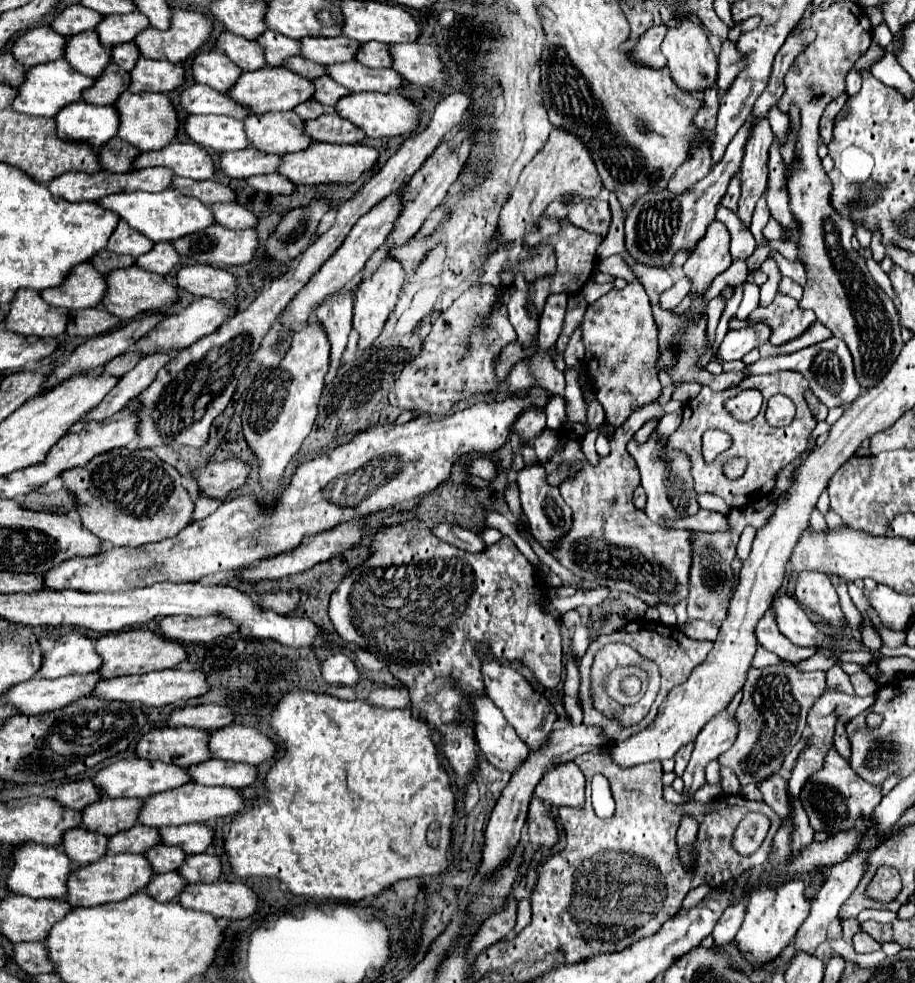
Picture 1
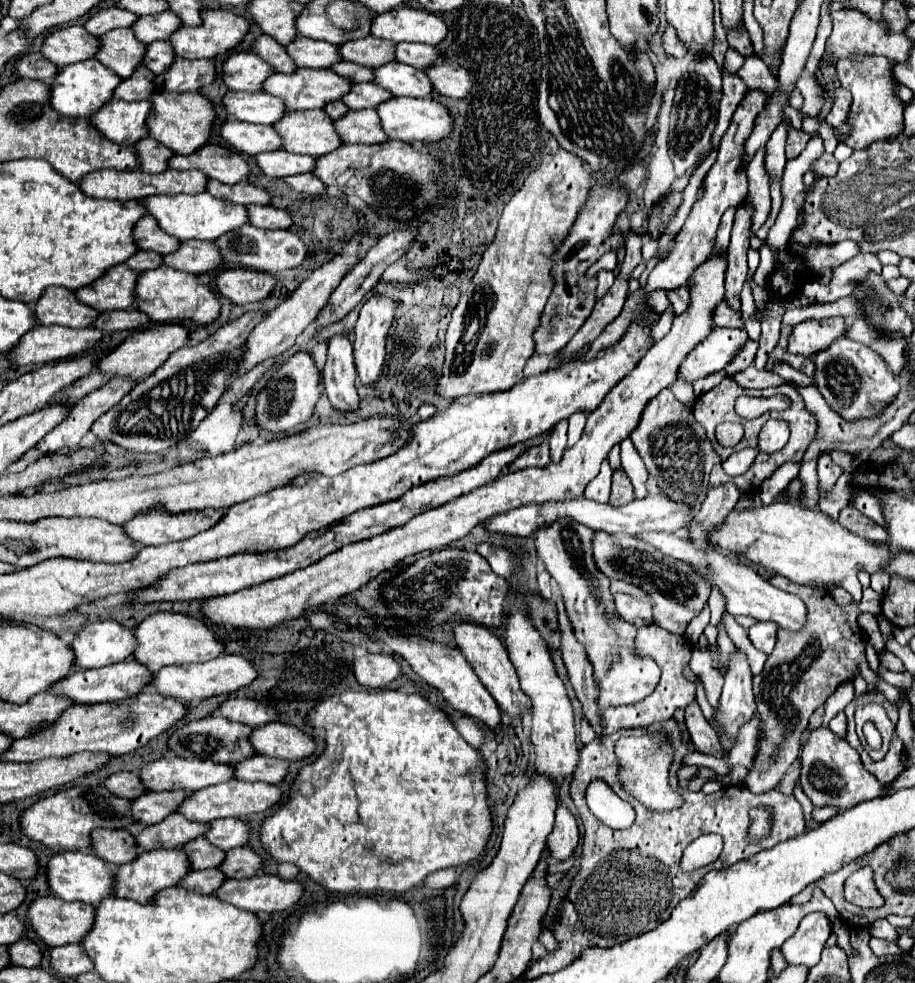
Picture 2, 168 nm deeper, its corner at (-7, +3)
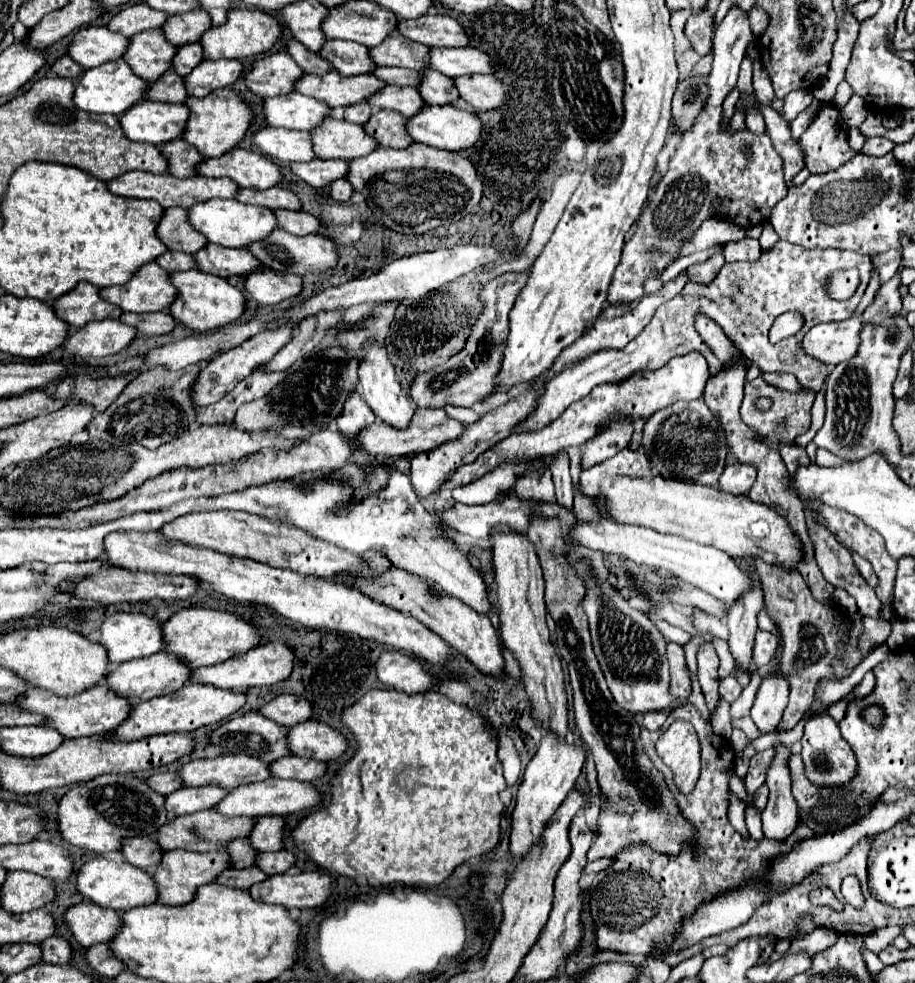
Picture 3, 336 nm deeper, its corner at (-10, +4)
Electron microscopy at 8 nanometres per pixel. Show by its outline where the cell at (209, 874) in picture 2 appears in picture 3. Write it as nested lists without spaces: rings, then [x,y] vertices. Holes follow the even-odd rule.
[[[252,867],[252,869],[230,869],[228,873],[224,873],[224,877],[220,877],[218,883],[228,885],[228,887],[250,889],[252,885],[256,885],[260,881],[266,881],[266,879],[268,879],[268,875],[262,869]]]

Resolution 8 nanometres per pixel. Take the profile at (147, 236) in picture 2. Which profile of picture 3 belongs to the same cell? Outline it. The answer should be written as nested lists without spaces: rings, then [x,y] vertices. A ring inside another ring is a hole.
[[[182,207],[166,209],[156,231],[170,251],[198,253],[202,247],[208,245],[208,239],[190,225],[188,209],[182,209]]]

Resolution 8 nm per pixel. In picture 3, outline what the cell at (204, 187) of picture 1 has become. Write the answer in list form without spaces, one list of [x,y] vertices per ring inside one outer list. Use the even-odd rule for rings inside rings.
[[[272,187],[266,191],[252,191],[252,189],[240,189],[236,199],[240,203],[250,203],[250,205],[260,205],[266,209],[292,209],[292,211],[300,211],[300,199],[282,187]]]

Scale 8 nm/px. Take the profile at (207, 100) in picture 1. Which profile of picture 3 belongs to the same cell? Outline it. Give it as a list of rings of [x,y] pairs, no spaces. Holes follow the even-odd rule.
[[[290,93],[264,99],[264,115],[272,127],[298,131],[308,131],[310,127],[310,131],[314,131],[324,123],[326,117],[332,117],[332,107],[326,101],[318,101],[314,97]]]

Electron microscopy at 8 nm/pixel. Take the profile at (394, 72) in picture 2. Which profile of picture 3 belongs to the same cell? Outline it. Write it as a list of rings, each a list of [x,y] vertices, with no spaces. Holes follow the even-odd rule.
[[[424,69],[424,81],[420,83],[418,91],[428,105],[450,105],[460,99],[454,79],[444,77],[434,69]]]

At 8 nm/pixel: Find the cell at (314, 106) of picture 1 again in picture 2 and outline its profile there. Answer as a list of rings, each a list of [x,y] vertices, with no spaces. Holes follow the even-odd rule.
[[[333,100],[333,102],[329,102],[323,110],[325,110],[325,112],[329,114],[329,118],[333,118],[333,120],[337,120],[337,118],[341,118],[343,114],[349,112],[349,108],[347,108],[341,100]]]

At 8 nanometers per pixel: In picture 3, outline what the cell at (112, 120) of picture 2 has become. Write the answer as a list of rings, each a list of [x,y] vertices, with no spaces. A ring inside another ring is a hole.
[[[144,99],[140,105],[128,109],[122,117],[122,129],[128,139],[152,143],[162,147],[164,143],[182,137],[188,121],[188,107],[182,103],[160,103]]]

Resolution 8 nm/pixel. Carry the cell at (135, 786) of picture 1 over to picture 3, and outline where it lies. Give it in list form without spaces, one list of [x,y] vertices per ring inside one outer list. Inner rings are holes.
[[[224,755],[216,759],[196,759],[180,769],[180,777],[186,787],[218,785],[224,789],[236,789],[246,783],[264,781],[270,777],[270,765],[244,755]]]

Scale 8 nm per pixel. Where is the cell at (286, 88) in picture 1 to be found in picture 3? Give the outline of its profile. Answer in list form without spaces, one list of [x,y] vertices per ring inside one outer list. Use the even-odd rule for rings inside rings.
[[[338,71],[326,73],[326,75],[322,75],[322,77],[318,77],[318,75],[304,75],[300,81],[296,81],[296,91],[298,91],[298,93],[304,93],[304,95],[310,95],[310,97],[328,101],[328,105],[332,105],[334,109],[336,109],[336,107],[350,107],[350,105],[362,103],[362,101],[366,101],[370,95],[382,91],[384,87],[386,87],[386,83],[380,81],[380,79],[374,77],[374,75],[342,77]]]

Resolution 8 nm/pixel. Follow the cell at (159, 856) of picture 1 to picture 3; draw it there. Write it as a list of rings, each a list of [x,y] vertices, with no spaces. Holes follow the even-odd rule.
[[[234,839],[228,845],[228,853],[232,857],[232,867],[234,869],[246,869],[246,867],[254,867],[256,865],[258,851],[250,845],[248,839]]]

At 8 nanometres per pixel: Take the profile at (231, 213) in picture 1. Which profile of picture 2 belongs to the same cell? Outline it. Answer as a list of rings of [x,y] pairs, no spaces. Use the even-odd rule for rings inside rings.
[[[249,204],[247,206],[247,220],[255,228],[283,228],[291,226],[291,218],[287,212],[273,208],[269,204]]]

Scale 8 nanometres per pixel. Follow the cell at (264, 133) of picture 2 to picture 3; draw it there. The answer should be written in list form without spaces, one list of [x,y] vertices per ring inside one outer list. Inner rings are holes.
[[[264,127],[254,135],[254,143],[274,161],[296,163],[316,159],[312,149],[312,137],[304,131]]]

